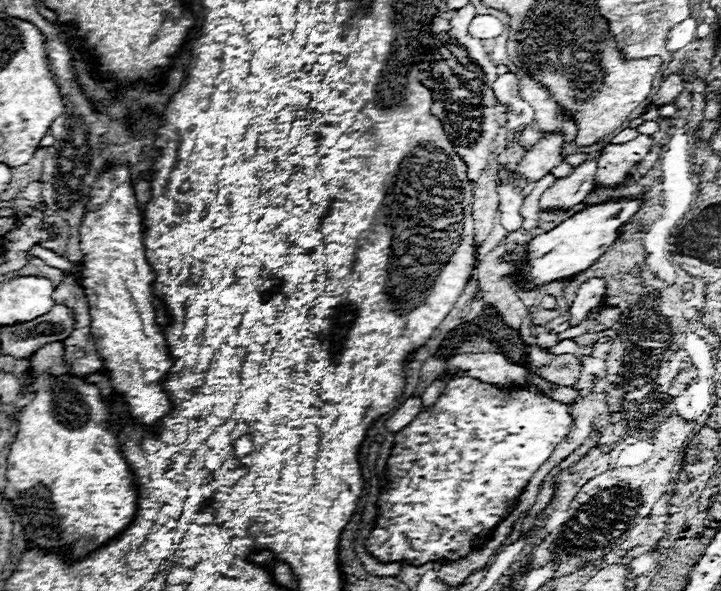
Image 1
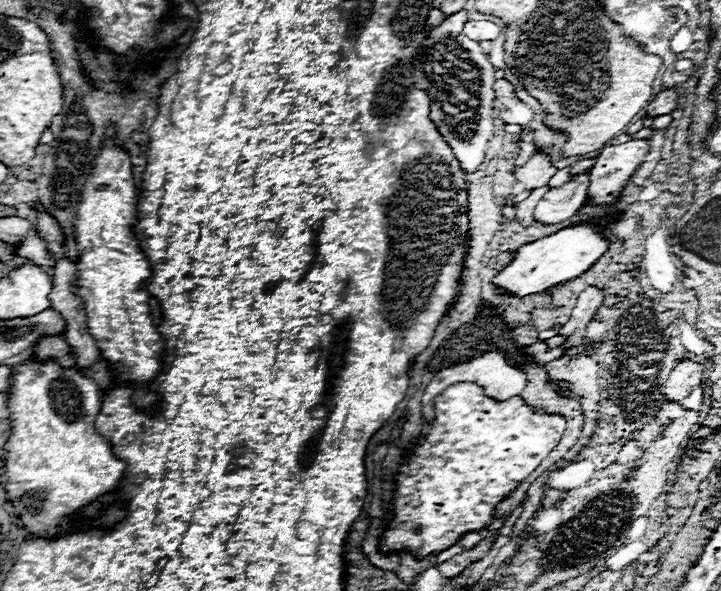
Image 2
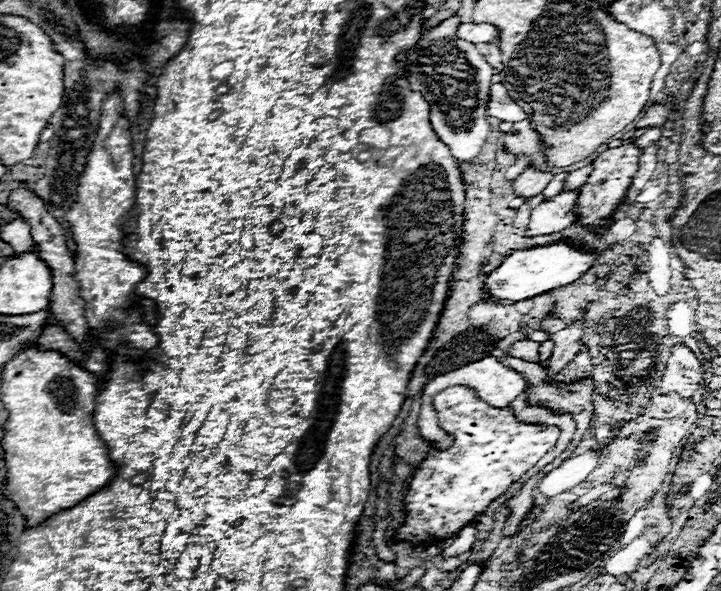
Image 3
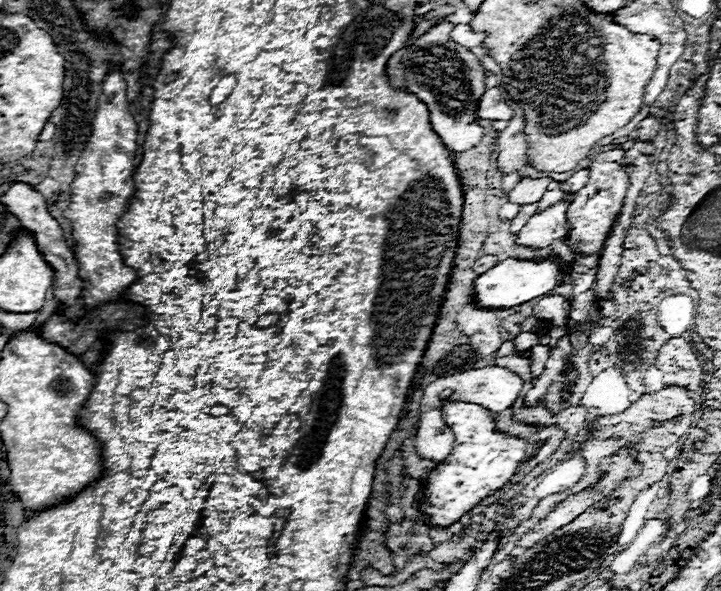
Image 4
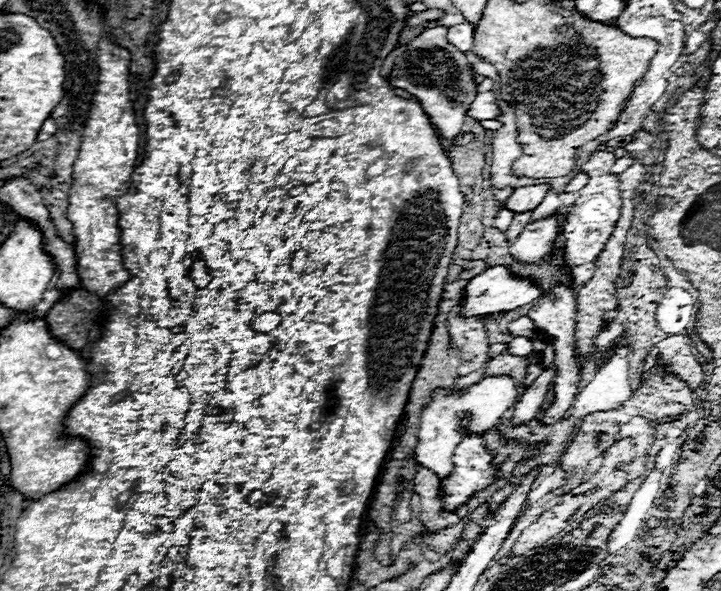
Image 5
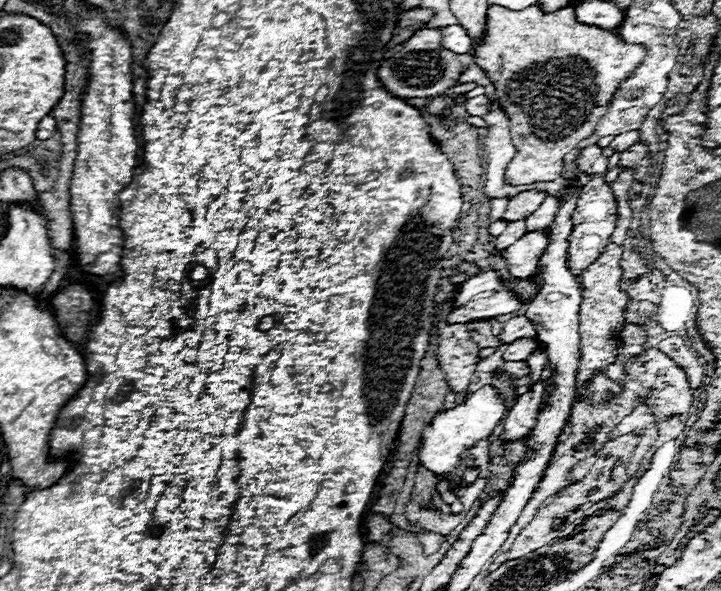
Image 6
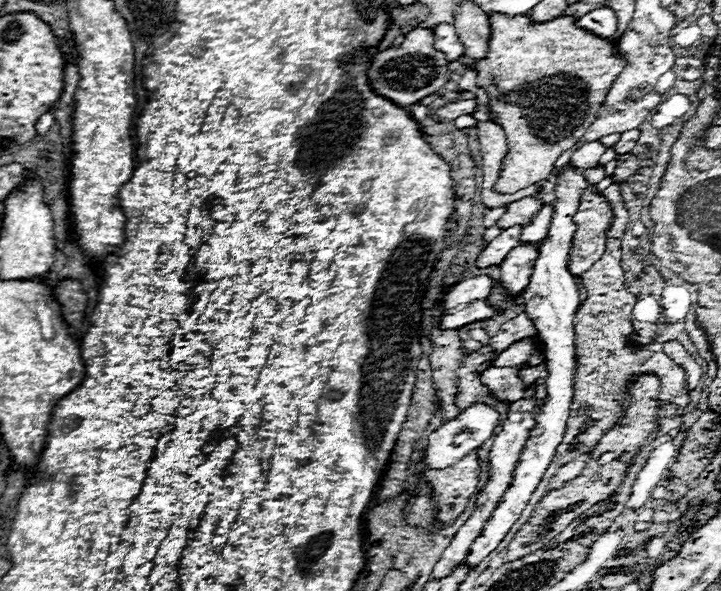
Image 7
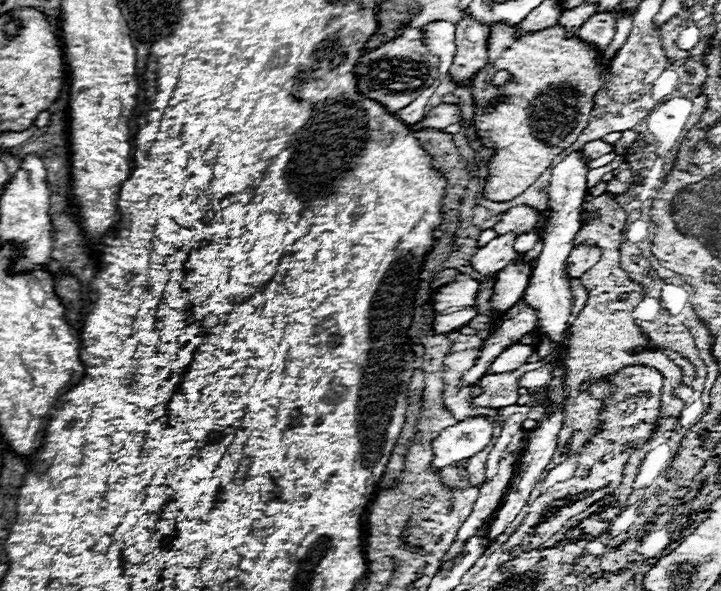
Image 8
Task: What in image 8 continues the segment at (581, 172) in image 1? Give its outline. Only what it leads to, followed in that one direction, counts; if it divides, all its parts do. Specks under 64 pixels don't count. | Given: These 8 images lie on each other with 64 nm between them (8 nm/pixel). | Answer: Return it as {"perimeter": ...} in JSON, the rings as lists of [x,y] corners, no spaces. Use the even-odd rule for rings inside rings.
{"perimeter":[[[518,254],[514,262],[510,262],[506,268],[498,272],[498,280],[492,296],[492,310],[494,310],[492,314],[504,314],[522,298],[530,274],[532,274],[532,266],[524,262],[524,254]]]}

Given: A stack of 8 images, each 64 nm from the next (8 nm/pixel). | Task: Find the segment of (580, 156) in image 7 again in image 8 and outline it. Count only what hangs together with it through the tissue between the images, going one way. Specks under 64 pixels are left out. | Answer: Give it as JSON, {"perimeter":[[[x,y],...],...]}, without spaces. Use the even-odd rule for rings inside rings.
{"perimeter":[[[594,140],[594,142],[588,142],[582,146],[582,156],[584,156],[584,160],[590,162],[590,160],[596,160],[596,158],[612,152],[612,150],[614,150],[612,144],[606,144],[602,140]]]}

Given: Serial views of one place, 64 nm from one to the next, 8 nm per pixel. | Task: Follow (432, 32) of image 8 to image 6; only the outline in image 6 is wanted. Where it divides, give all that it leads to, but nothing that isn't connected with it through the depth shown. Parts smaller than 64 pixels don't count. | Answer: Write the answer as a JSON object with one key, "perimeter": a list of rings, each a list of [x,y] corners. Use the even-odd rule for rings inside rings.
{"perimeter":[[[454,24],[454,26],[444,26],[442,28],[442,44],[446,44],[446,48],[458,52],[458,54],[466,54],[472,50],[472,42],[470,42],[470,36],[468,32],[460,26],[460,24]]]}

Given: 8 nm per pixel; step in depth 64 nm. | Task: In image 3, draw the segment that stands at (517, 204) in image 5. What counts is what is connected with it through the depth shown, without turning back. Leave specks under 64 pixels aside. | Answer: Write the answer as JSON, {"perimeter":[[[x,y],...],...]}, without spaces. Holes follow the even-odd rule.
{"perimeter":[[[528,166],[516,180],[514,180],[514,194],[530,198],[534,194],[540,194],[546,184],[552,180],[552,172],[540,172],[534,166]]]}

